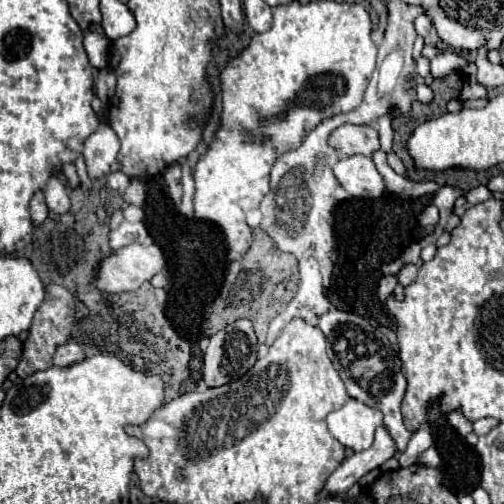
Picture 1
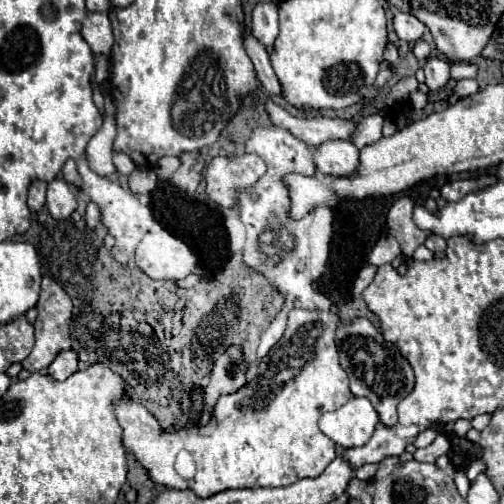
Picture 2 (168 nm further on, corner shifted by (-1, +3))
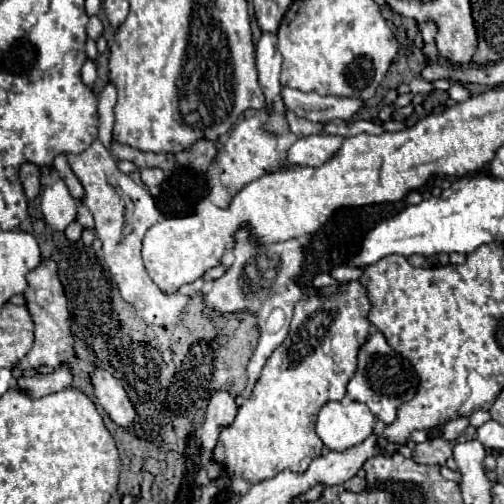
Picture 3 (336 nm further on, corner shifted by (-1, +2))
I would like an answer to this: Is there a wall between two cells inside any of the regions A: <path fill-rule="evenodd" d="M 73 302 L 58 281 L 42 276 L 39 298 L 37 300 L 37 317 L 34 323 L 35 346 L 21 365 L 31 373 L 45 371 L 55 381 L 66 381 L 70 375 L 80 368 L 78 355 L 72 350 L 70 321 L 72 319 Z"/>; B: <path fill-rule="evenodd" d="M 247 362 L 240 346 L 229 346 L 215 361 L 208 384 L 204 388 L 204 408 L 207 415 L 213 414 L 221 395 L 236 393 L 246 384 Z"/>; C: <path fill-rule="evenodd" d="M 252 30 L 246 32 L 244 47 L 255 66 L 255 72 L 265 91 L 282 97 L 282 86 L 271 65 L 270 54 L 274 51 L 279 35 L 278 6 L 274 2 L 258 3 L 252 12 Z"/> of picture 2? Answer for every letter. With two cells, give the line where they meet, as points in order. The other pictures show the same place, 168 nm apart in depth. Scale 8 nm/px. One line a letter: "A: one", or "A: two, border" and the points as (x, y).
A: two, border (71, 350), (63, 350), (45, 370)
B: one
C: two, border (249, 33), (260, 43), (269, 54)

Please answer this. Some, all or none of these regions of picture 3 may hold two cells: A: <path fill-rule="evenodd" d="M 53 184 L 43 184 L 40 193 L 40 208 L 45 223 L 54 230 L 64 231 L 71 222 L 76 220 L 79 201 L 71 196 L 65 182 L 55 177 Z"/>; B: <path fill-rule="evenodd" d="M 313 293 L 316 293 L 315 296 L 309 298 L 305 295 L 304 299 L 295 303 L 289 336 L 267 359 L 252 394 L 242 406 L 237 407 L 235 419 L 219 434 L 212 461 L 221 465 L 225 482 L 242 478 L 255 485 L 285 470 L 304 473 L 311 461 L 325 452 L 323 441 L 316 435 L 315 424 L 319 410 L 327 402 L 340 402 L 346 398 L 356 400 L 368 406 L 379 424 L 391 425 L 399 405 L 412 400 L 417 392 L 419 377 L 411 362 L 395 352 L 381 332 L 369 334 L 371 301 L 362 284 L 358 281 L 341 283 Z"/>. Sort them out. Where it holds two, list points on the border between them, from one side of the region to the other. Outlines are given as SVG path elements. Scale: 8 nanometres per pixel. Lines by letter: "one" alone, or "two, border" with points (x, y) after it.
A: one
B: two, border (369, 334), (358, 347), (356, 369), (345, 388), (345, 395), (347, 397)

